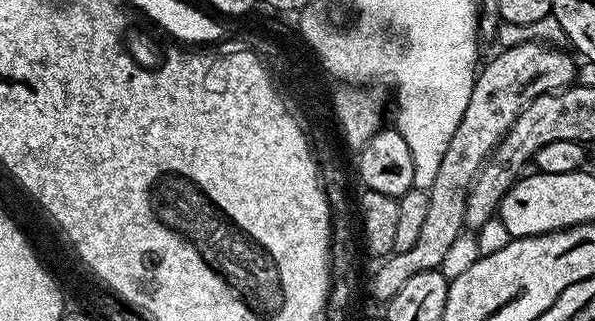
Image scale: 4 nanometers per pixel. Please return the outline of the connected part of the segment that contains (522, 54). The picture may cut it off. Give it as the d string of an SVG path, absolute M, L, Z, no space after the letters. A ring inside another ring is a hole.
M527 40L524 44L515 44L497 53L487 65L484 63L478 69L473 94L469 94L469 106L465 106L465 114L453 138L449 138L449 147L441 157L441 166L437 166L437 174L427 189L429 211L421 226L421 235L410 250L395 252L380 263L383 265L371 276L373 299L380 302L391 300L415 274L444 267L442 264L446 262L451 247L465 232L465 206L475 175L491 159L491 153L503 141L513 122L517 122L521 110L525 110L525 106L541 94L558 92L576 83L577 60L570 51L567 52Z

